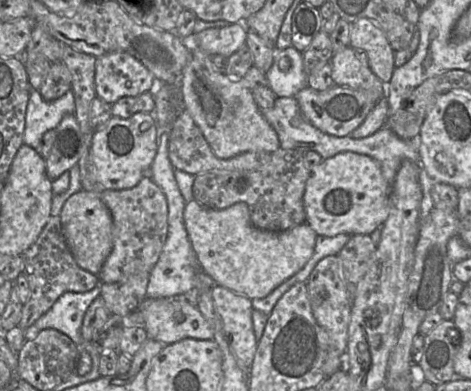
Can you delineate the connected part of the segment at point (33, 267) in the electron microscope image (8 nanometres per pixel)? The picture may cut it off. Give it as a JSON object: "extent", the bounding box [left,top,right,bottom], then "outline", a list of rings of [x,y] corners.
{"extent":[18,215,100,331],"outline":[[[60,215],[50,216],[37,239],[21,256],[23,259],[22,275],[26,277],[30,288],[29,299],[23,305],[18,323],[23,331],[45,314],[63,293],[89,291],[100,283],[97,274],[77,264],[66,243]]]}

